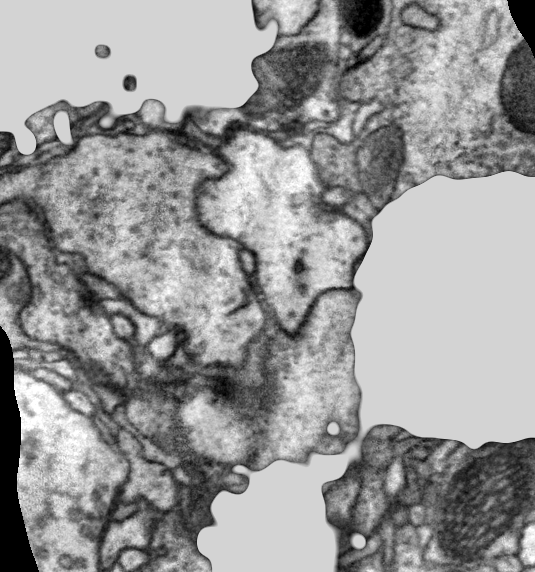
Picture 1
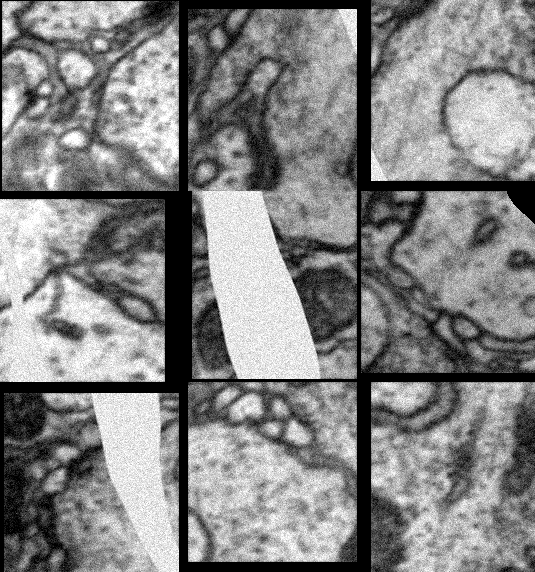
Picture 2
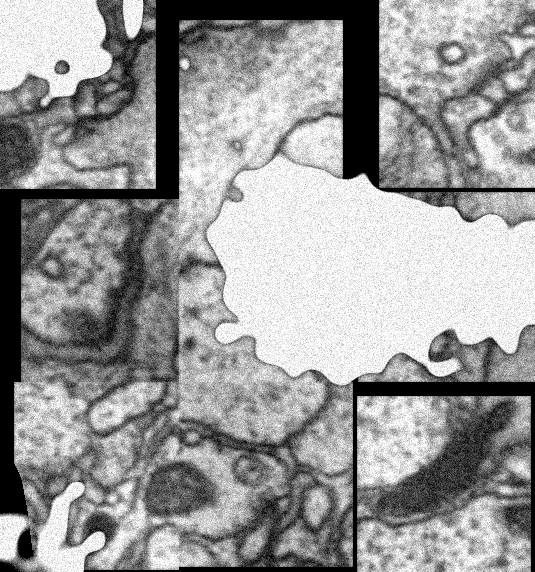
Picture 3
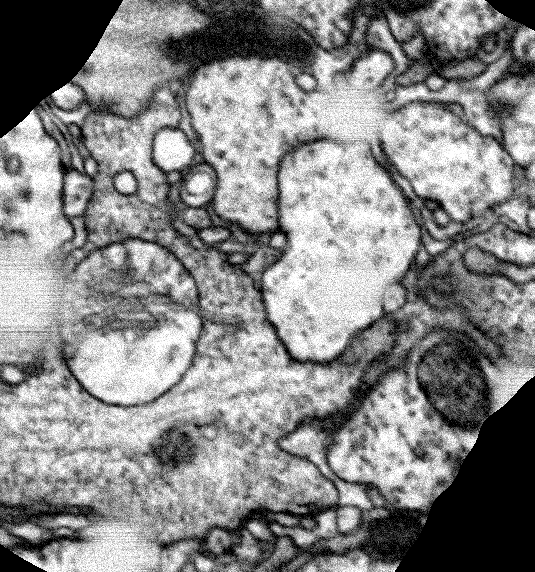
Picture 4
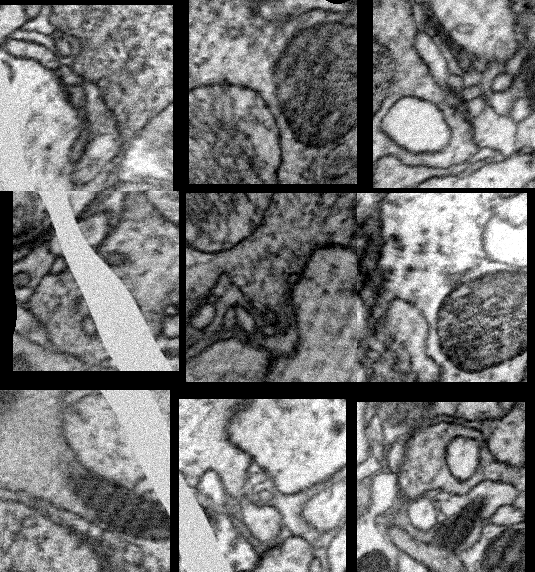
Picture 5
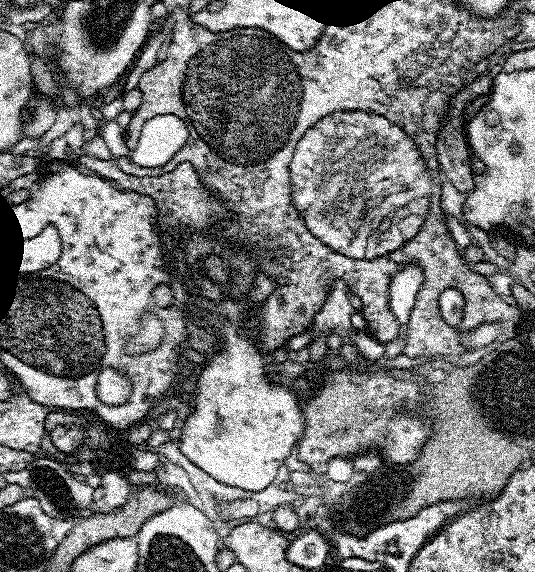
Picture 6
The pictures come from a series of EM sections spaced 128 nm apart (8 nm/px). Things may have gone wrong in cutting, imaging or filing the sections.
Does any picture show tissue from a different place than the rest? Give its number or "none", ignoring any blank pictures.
none

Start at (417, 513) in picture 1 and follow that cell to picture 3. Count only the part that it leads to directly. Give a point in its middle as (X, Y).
(149, 24)

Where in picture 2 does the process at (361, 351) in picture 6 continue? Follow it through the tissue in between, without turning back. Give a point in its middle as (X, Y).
(295, 433)

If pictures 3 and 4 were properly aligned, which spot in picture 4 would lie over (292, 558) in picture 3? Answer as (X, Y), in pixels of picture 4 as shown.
(412, 48)

